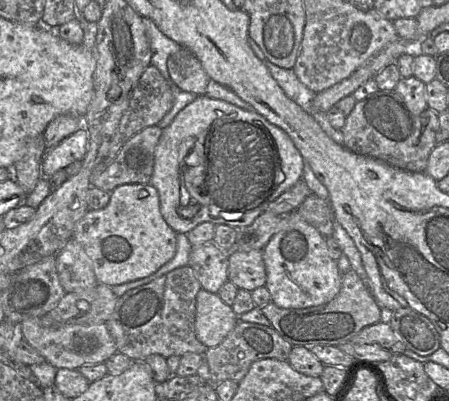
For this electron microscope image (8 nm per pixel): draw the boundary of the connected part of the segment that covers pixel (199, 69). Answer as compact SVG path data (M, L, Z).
M181 47L168 57L167 69L174 84L184 92L205 95L209 77L199 59Z

